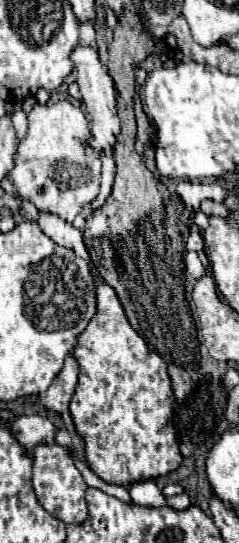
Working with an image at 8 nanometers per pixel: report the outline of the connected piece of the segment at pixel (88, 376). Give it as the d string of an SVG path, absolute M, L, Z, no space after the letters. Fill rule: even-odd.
M40 213L38 225L52 241L74 249L74 253L88 263L96 285L96 315L84 333L80 333L76 349L72 349L80 372L76 391L70 399L70 415L78 435L84 439L84 459L88 467L102 481L114 485L130 485L176 471L184 457L174 429L176 399L164 359L152 353L128 323L116 291L102 281L90 261L82 233L50 213Z

